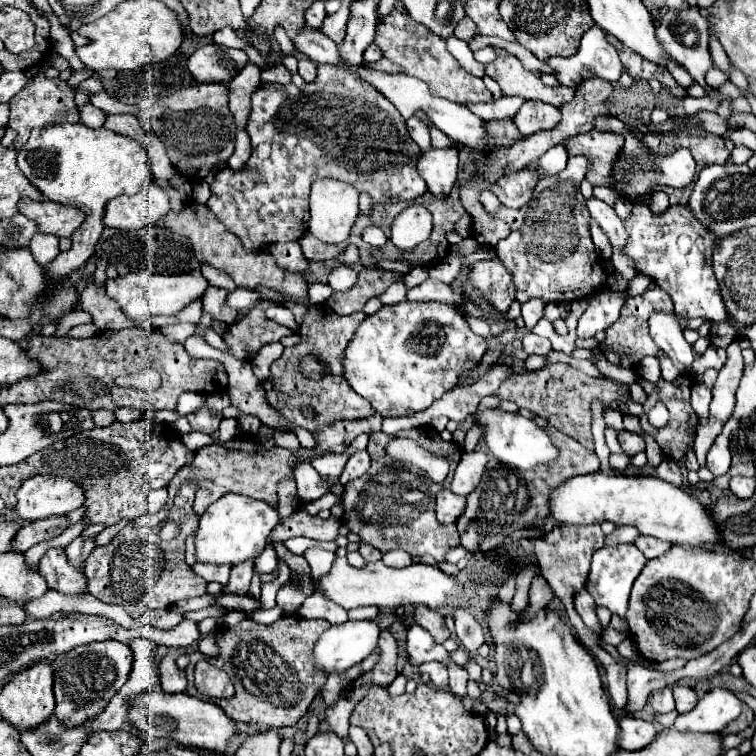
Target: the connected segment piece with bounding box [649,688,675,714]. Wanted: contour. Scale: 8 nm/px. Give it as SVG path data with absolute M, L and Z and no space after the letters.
M665 688L665 694L661 694L661 698L659 698L659 700L651 698L651 700L649 700L649 704L651 704L651 706L653 706L653 710L655 710L655 712L659 712L659 714L665 714L665 712L675 710L675 700L673 700L673 694L671 694L671 688Z

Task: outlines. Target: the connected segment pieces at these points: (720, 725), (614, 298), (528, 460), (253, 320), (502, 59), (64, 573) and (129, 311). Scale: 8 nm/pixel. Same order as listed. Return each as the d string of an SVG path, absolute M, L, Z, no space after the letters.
M715 688L707 692L691 712L681 714L673 728L679 732L721 732L741 714L743 706L745 704L733 692Z
M597 292L589 298L587 310L579 318L577 324L577 336L579 338L591 338L599 330L607 330L617 318L619 312L625 304L625 294L623 292Z
M491 408L491 410L485 410L485 412L475 412L473 418L483 428L485 446L491 450L491 454L497 460L501 460L509 466L527 470L527 468L535 468L539 464L545 464L545 462L557 458L555 446L551 444L547 434L533 420L521 416L519 412L511 414L511 412L501 412L499 408Z
M251 308L239 322L227 328L223 340L235 358L253 360L261 346L279 342L283 336L289 336L289 330L285 326L269 320L265 316L265 310Z
M495 48L497 58L485 66L485 74L491 76L505 96L521 96L525 100L541 100L559 107L573 98L573 91L568 87L547 86L533 72L525 70L523 64L507 54L503 48Z
M49 548L45 552L45 556L41 558L39 562L39 574L45 578L47 586L51 590L57 590L61 594L67 594L67 596L77 596L77 594L85 594L87 592L87 576L77 570L69 560L67 560L67 554L63 548Z
M195 268L191 272L175 274L175 276L163 276L163 274L153 274L149 270L139 270L139 272L131 272L125 276L105 280L107 296L117 300L121 310L125 312L125 316L137 324L141 324L153 316L177 314L187 304L199 300L203 296L203 292L207 290L207 286L209 286L209 282L203 278L199 268Z

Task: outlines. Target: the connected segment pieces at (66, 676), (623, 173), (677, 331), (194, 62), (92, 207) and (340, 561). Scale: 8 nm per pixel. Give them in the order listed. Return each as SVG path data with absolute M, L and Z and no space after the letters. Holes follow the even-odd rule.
M105 640L91 642L61 654L55 662L55 716L67 726L79 726L87 718L93 718L107 706L109 698L129 680L133 664L133 652L127 644ZM79 708L79 710L77 710Z
M597 116L595 118L595 128L601 130L601 132L617 132L617 134L625 136L625 148L623 148L623 152L619 156L619 162L615 164L617 182L611 186L621 198L629 198L635 204L647 204L655 186L685 188L687 184L693 182L693 178L695 178L695 160L693 160L689 150L681 148L671 156L655 158L655 156L651 156L647 152L643 142L633 136L633 128L629 128L627 124L619 122L619 118L613 118L613 116Z
M655 312L649 316L649 332L653 342L671 358L679 372L691 370L693 352L691 344L683 336L683 328L673 314Z
M217 44L201 46L187 60L191 76L201 84L229 82L249 62L243 50L231 50Z
M81 122L35 128L29 142L19 152L17 164L33 186L43 192L43 196L59 204L77 206L85 214L84 223L71 236L71 250L61 252L59 258L47 264L47 272L53 282L67 278L93 254L93 246L103 232L103 214L107 202L119 194L133 196L141 190L145 180L153 180L149 154L137 140L115 134L107 128L87 128Z
M335 558L333 568L329 574L315 580L309 578L311 590L321 592L325 598L333 600L345 610L359 608L359 606L379 606L379 608L397 608L397 606L427 606L427 608L451 608L457 606L463 598L463 588L439 568L423 562L415 562L407 568L389 568L383 562L365 564L363 568L353 568L347 558Z

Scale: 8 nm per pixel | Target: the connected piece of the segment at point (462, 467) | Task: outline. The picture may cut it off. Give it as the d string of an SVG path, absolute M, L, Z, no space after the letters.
M483 450L465 452L457 470L455 470L455 476L453 476L449 490L453 494L459 494L459 496L469 496L485 472L487 460L489 460L489 454Z

